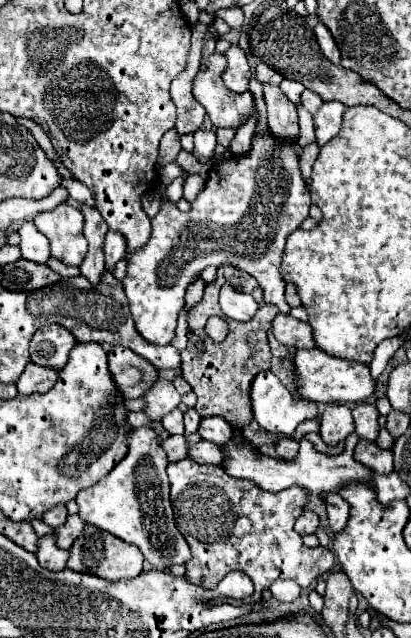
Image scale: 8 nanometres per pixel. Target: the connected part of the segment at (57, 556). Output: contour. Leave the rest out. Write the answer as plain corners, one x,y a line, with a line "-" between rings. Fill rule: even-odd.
49,533
39,539
37,559
39,559
41,567
45,567
49,571
61,571
67,565
67,557
69,557
69,551
59,549
55,545
55,533

